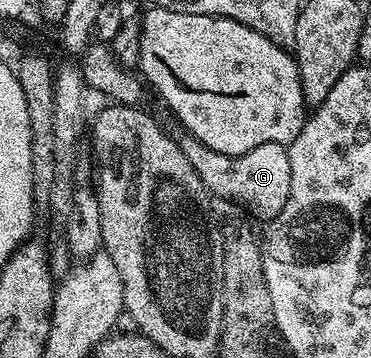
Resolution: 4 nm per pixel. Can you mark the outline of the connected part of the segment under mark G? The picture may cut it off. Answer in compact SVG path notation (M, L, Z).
M188 132L178 133L176 139L181 153L195 168L210 195L244 206L249 213L263 222L272 221L282 211L291 186L290 156L285 146L261 144L243 156L231 157L207 148Z

